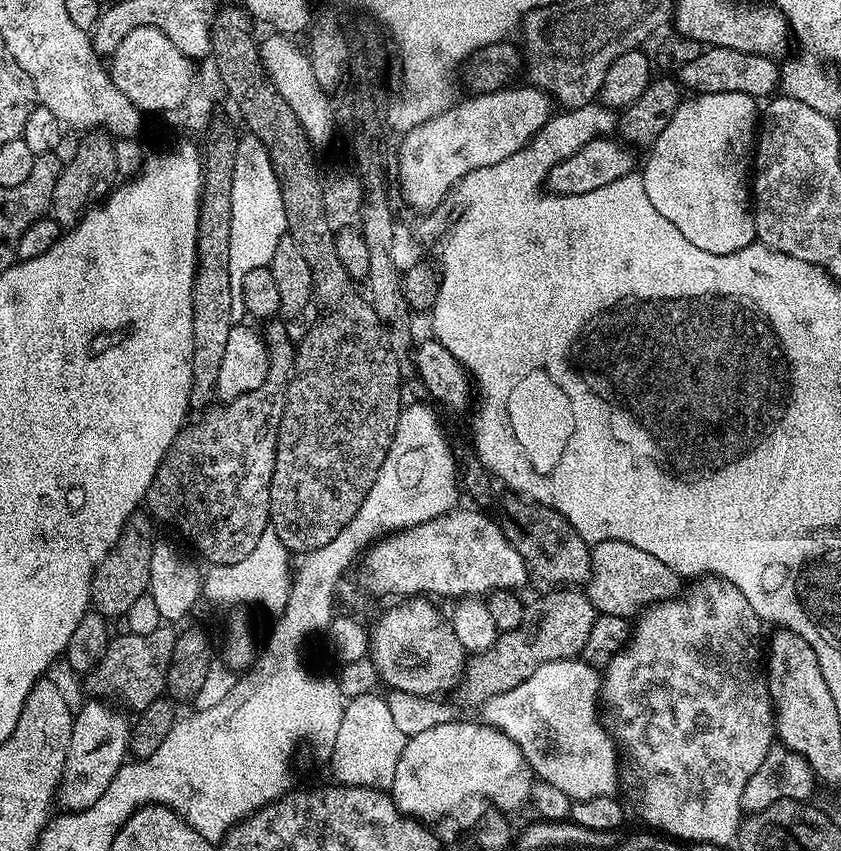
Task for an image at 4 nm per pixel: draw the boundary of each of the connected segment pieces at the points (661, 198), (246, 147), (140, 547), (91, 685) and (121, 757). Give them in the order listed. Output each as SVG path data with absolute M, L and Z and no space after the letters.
M702 92L691 98L681 99L666 130L658 134L647 153L648 161L642 169L646 198L654 202L658 214L662 214L668 222L674 222L674 226L682 230L686 242L694 242L711 257L729 257L756 240L754 204L750 199L750 169L754 164L757 135L757 97L741 92Z
M248 134L236 142L234 166L232 167L232 185L230 186L230 278L239 282L249 270L267 268L274 258L274 250L278 242L286 235L288 223L286 210L280 193L280 183L272 169L268 151L264 143L257 136Z
M147 511L131 512L118 534L118 540L96 565L96 573L92 575L90 600L95 611L105 618L123 617L128 613L135 600L148 591L150 578L150 554L154 537L152 537L154 520Z
M161 626L150 634L129 631L126 636L113 635L100 660L87 673L88 688L93 692L91 695L113 705L121 704L124 708L133 708L132 712L136 714L163 697L166 692L170 654L174 654L174 642L178 635L177 629L172 628L175 627Z
M89 700L75 713L72 721L71 736L67 742L66 756L60 771L57 786L57 805L65 811L88 809L102 796L103 791L116 777L117 770L125 763L129 747L129 725L124 722L111 707L98 700Z

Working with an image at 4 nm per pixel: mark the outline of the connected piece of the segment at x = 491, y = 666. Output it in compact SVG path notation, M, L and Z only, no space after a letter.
M548 590L545 596L538 597L532 605L529 603L525 607L519 626L501 631L485 652L467 657L459 684L476 706L518 686L518 682L530 678L538 666L551 660L575 657L583 649L598 613L587 595L578 591L580 590Z

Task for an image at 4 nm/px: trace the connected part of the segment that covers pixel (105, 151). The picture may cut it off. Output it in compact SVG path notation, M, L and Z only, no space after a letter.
M92 130L81 135L78 142L78 154L74 154L74 159L60 169L60 177L52 195L51 219L58 221L61 229L71 229L76 221L88 211L90 205L99 201L102 194L113 187L112 179L117 179L117 176L113 137L104 130Z

